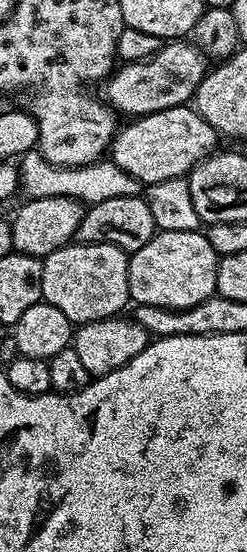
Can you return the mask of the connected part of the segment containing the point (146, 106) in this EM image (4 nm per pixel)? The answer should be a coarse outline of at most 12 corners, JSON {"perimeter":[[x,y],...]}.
{"perimeter":[[171,39],[120,64],[105,100],[131,119],[186,105],[208,62]]}

